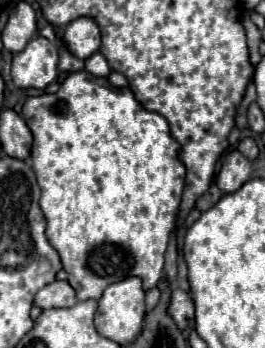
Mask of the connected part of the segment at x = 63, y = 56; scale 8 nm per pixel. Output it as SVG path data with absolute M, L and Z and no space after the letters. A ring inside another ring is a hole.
M62 38L58 40L58 48L60 48L60 64L58 64L60 70L68 70L68 72L84 70L84 60L72 56L72 54L66 50L66 46L62 44Z

